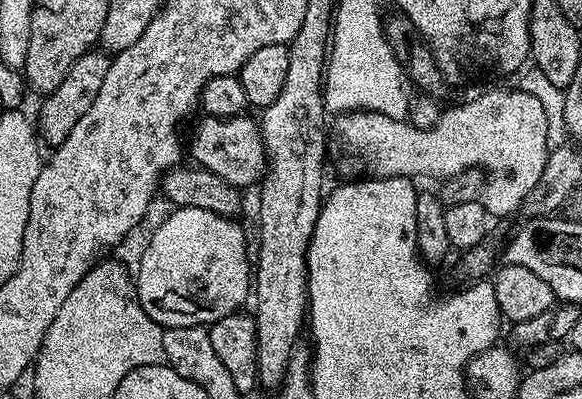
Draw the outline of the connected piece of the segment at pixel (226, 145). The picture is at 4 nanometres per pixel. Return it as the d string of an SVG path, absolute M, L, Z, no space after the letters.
M201 117L196 131L192 134L192 158L195 165L214 172L231 186L245 188L255 187L266 173L266 155L264 153L264 137L260 135L260 127L255 117L238 118Z

